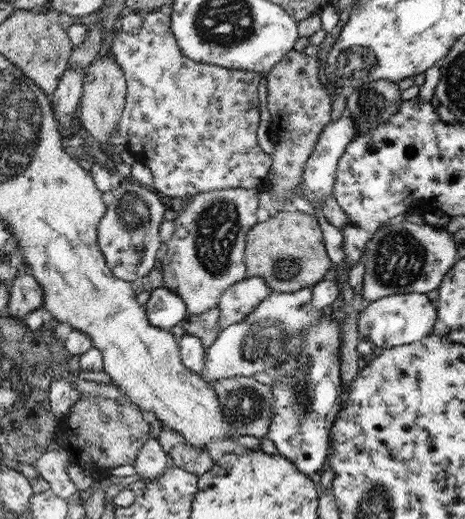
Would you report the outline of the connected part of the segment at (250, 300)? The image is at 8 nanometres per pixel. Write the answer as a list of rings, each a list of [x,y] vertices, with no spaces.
[[[261,277],[245,278],[222,295],[218,302],[220,310],[219,324],[221,328],[245,321],[261,302],[265,301],[274,292],[269,284]]]

